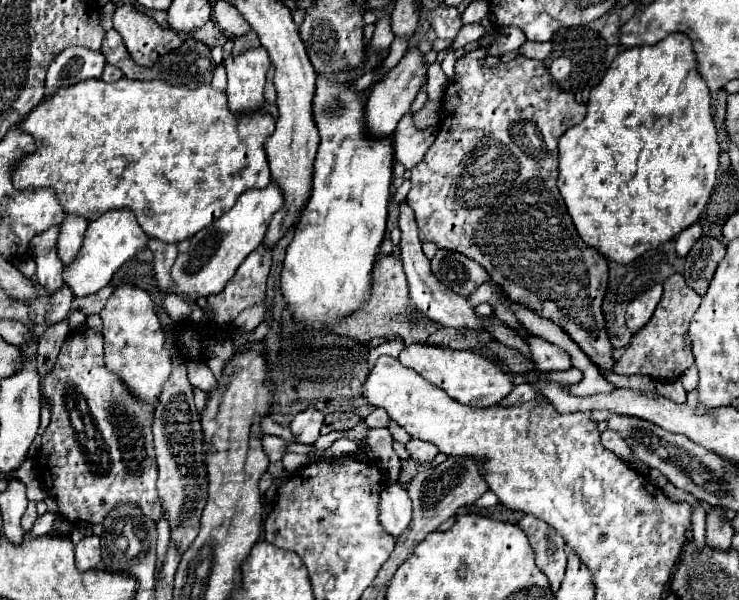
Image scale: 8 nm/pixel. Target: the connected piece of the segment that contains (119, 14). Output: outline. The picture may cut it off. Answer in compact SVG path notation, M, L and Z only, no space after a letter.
M118 5L112 23L138 65L152 65L162 53L182 43L178 31L162 29L152 15L138 11L134 5Z

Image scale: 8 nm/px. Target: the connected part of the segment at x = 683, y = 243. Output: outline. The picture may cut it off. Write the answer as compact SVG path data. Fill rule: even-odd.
M694 223L694 225L686 227L686 229L678 235L678 239L676 239L676 253L678 253L680 257L684 257L684 255L690 251L690 247L698 241L700 233L702 233L700 223Z

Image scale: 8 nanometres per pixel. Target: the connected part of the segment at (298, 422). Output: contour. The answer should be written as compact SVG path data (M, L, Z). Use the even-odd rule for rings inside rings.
M310 407L294 417L294 421L290 423L290 431L298 443L314 443L320 437L322 421L324 415Z

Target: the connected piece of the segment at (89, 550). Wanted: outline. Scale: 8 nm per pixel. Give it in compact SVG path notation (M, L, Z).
M90 535L86 539L82 539L76 545L76 567L80 571L88 571L88 569L96 569L100 563L100 537Z

